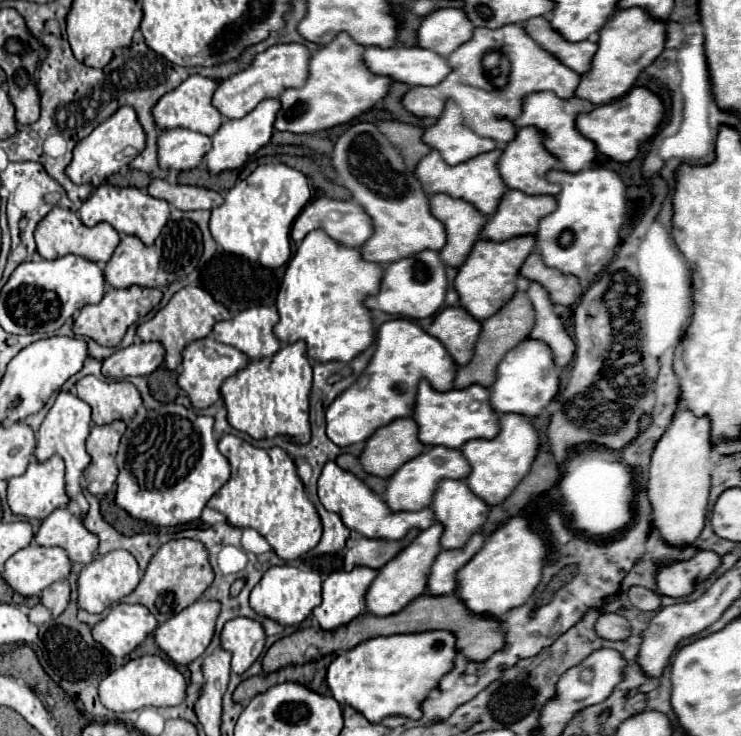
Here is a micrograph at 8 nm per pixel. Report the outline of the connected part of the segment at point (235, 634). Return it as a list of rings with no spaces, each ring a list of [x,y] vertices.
[[[231,619],[225,623],[221,631],[221,647],[233,653],[231,671],[243,673],[247,671],[255,659],[261,655],[265,647],[265,631],[263,625],[255,619]]]

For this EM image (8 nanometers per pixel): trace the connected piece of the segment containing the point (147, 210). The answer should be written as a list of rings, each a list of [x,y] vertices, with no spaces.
[[[103,181],[91,193],[91,197],[83,201],[83,205],[79,209],[79,217],[87,227],[93,227],[93,225],[105,221],[105,223],[113,225],[117,229],[117,233],[135,235],[143,243],[151,245],[169,219],[169,203],[163,199],[151,197],[149,193],[145,193],[137,187],[115,187],[115,185],[109,185],[107,181]]]

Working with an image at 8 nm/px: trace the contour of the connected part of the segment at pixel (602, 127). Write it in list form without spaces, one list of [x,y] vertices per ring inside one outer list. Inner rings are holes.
[[[633,87],[627,95],[615,99],[607,105],[599,105],[591,113],[577,115],[577,129],[587,139],[591,139],[603,155],[607,155],[619,163],[627,163],[637,157],[641,145],[645,145],[647,141],[653,139],[663,117],[665,117],[665,105],[663,105],[661,97],[655,95],[653,91],[649,91],[647,87]]]

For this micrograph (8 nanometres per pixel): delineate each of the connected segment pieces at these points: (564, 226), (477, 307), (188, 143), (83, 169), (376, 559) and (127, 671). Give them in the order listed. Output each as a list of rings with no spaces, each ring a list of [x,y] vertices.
[[[593,166],[579,173],[553,169],[547,173],[547,179],[559,183],[561,193],[557,195],[557,209],[539,223],[537,249],[543,261],[553,269],[577,277],[581,277],[583,271],[597,276],[610,263],[619,243],[619,231],[627,215],[625,183],[615,171],[605,166]]]
[[[519,235],[503,243],[479,239],[471,255],[467,257],[467,263],[463,263],[463,267],[455,277],[455,289],[459,293],[461,305],[479,321],[495,315],[515,295],[517,291],[515,281],[519,277],[519,269],[533,249],[535,249],[535,235]]]
[[[169,129],[159,135],[159,165],[163,169],[193,169],[211,149],[211,137],[191,129]]]
[[[123,105],[115,115],[111,115],[107,121],[95,127],[87,139],[81,139],[75,145],[73,161],[67,167],[67,175],[73,183],[91,183],[93,177],[107,179],[121,167],[129,165],[143,149],[145,149],[145,131],[137,119],[137,113],[131,105]]]
[[[411,529],[403,539],[389,541],[389,539],[369,539],[369,537],[351,537],[355,545],[347,547],[345,553],[345,569],[351,571],[355,565],[365,565],[373,569],[381,569],[385,563],[389,563],[401,549],[405,549],[411,539],[419,535],[417,529]]]
[[[143,655],[139,659],[133,659],[99,683],[99,697],[103,699],[103,705],[117,713],[137,711],[139,707],[149,707],[149,705],[175,707],[185,701],[187,697],[185,691],[187,691],[187,681],[181,675],[181,671],[159,655]]]

